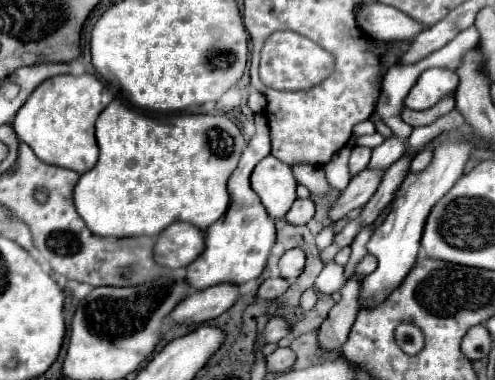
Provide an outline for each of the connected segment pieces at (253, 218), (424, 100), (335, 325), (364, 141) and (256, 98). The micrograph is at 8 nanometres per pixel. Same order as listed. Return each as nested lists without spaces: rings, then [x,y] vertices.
[[[258,114],[254,118],[254,122],[256,122],[256,134],[248,142],[248,146],[244,148],[240,164],[228,180],[230,208],[224,214],[222,222],[214,222],[204,232],[204,238],[206,238],[204,252],[190,266],[186,266],[186,280],[196,290],[202,290],[206,286],[214,286],[218,282],[244,284],[248,280],[258,278],[266,266],[266,260],[270,256],[270,248],[276,240],[274,220],[268,216],[264,204],[260,202],[258,194],[250,186],[250,174],[252,174],[254,166],[270,154],[270,130],[268,130],[266,116]]]
[[[430,68],[422,72],[412,90],[406,96],[406,106],[410,110],[426,110],[434,106],[442,96],[454,92],[458,86],[458,76],[450,70]]]
[[[350,278],[340,290],[342,300],[330,310],[318,332],[318,346],[324,352],[340,352],[358,316],[358,286],[362,278]]]
[[[375,132],[372,135],[364,135],[358,137],[356,140],[356,145],[363,147],[366,146],[371,149],[374,149],[374,147],[379,146],[383,142],[383,140],[384,140],[383,136],[380,133]]]
[[[252,90],[252,92],[250,92],[250,98],[248,98],[248,106],[250,106],[250,110],[252,110],[254,114],[264,112],[264,108],[266,108],[266,98],[264,98],[260,92]]]

